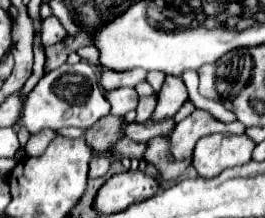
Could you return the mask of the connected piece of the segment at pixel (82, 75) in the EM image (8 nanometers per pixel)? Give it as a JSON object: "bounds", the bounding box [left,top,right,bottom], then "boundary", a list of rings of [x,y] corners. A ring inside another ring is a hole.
{"bounds":[23,60,111,134],"boundary":[[[85,60],[79,64],[63,64],[61,68],[45,74],[37,86],[31,90],[25,102],[25,116],[23,124],[25,128],[35,134],[43,128],[63,128],[63,126],[75,126],[75,128],[91,128],[101,116],[109,114],[111,106],[99,88],[97,72],[93,66],[89,66]]]}

